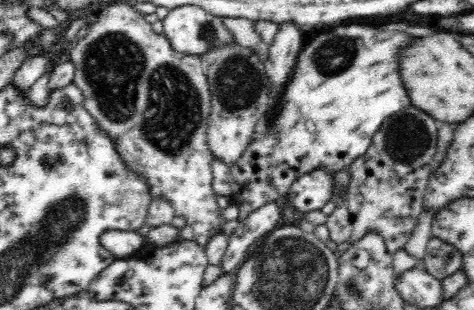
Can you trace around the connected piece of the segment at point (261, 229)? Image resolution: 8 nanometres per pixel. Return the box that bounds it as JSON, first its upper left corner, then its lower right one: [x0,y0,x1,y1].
[221,203,281,273]

